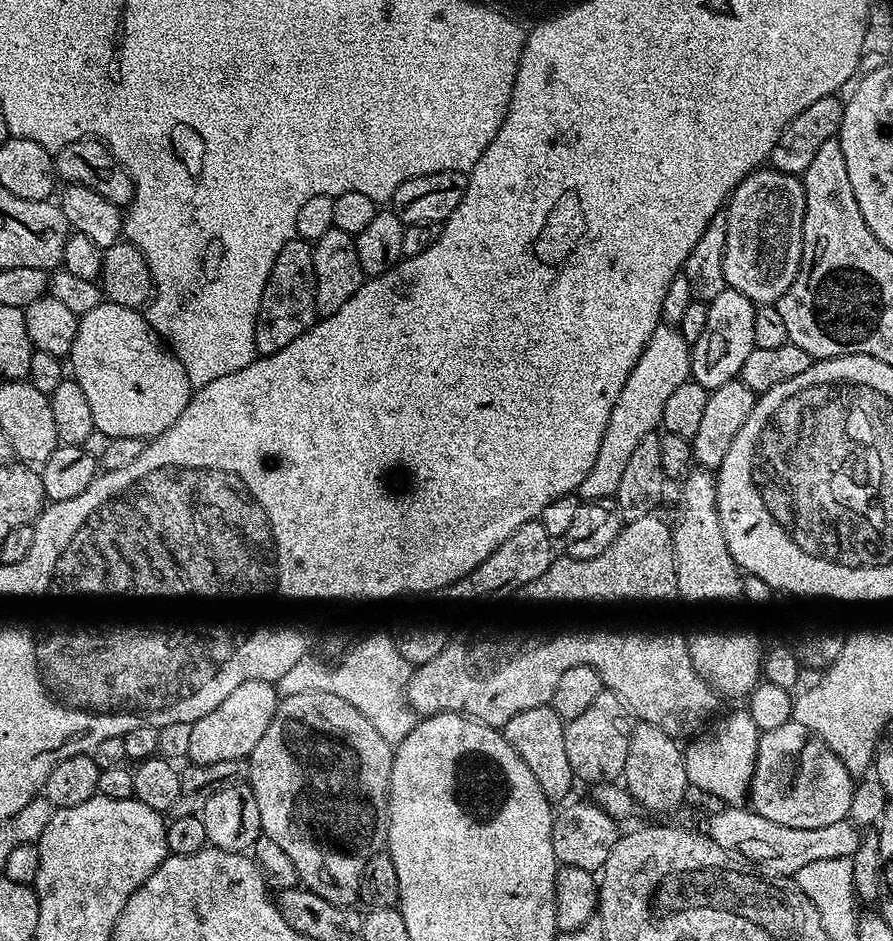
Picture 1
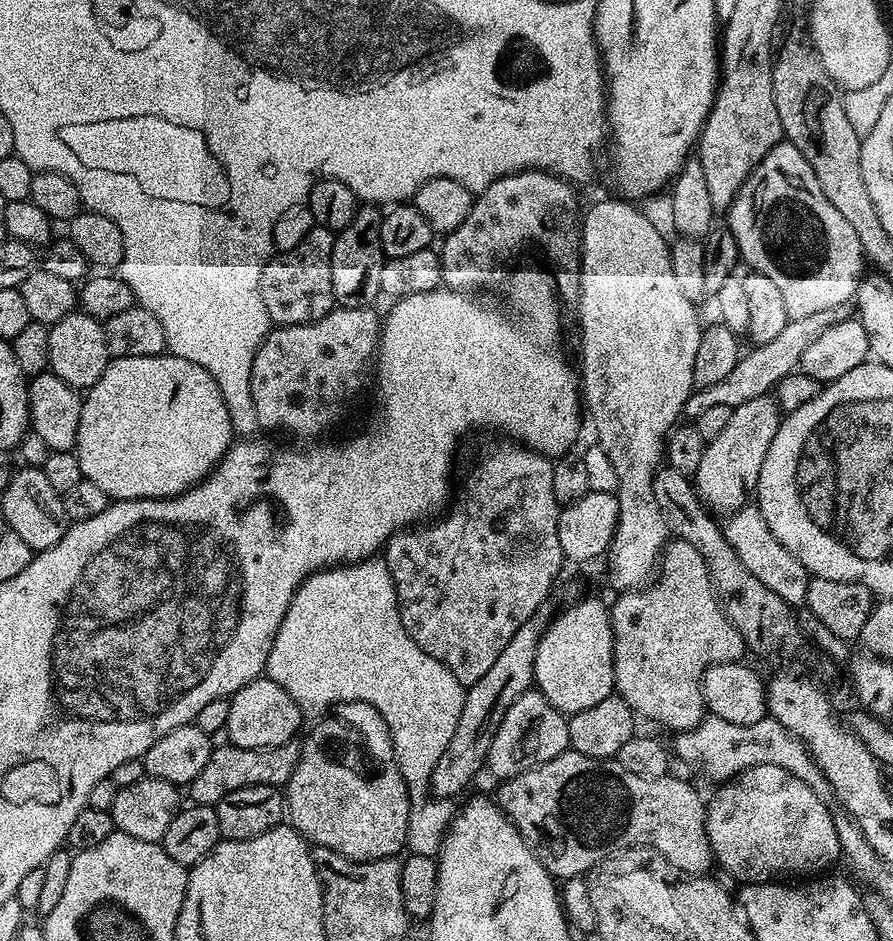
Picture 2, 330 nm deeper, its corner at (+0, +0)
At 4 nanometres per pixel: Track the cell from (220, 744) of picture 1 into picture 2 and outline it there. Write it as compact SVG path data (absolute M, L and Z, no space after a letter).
M267 678L251 680L242 686L228 700L230 706L230 718L226 718L227 743L239 748L258 750L270 746L282 746L286 742L297 739L296 731L300 728L302 713L298 702L278 686L278 682Z

